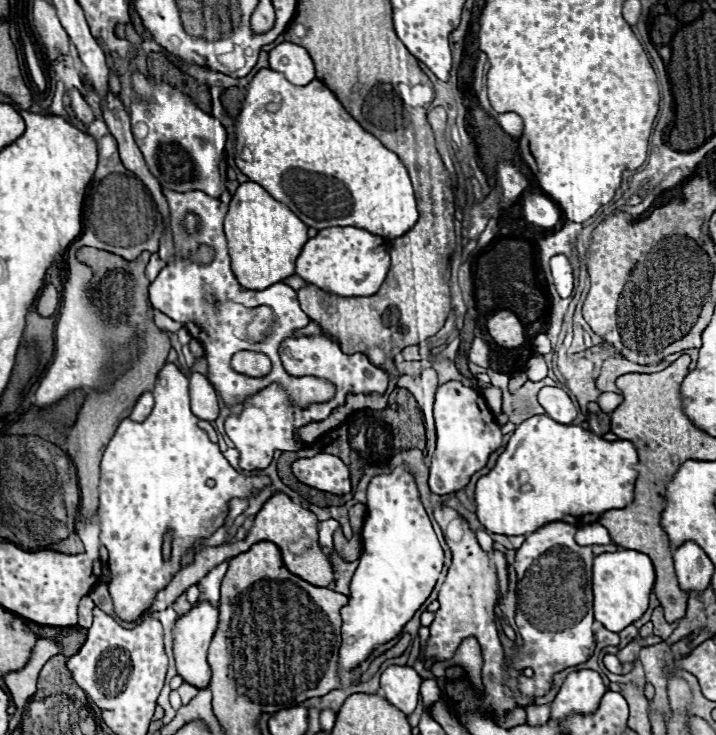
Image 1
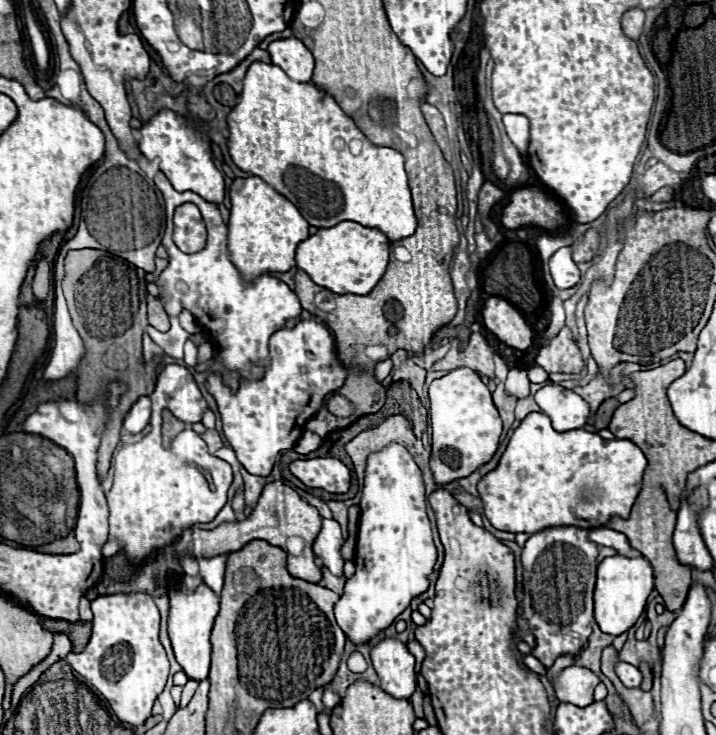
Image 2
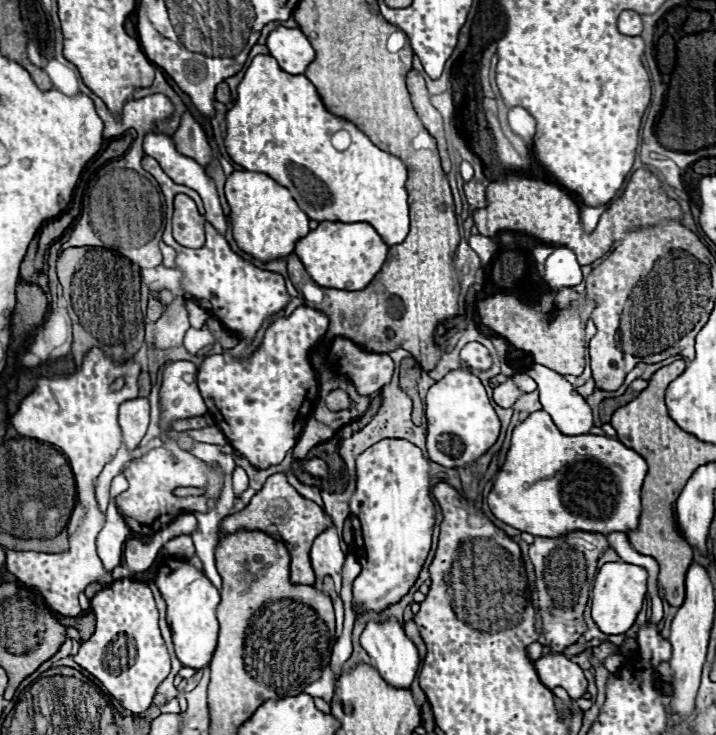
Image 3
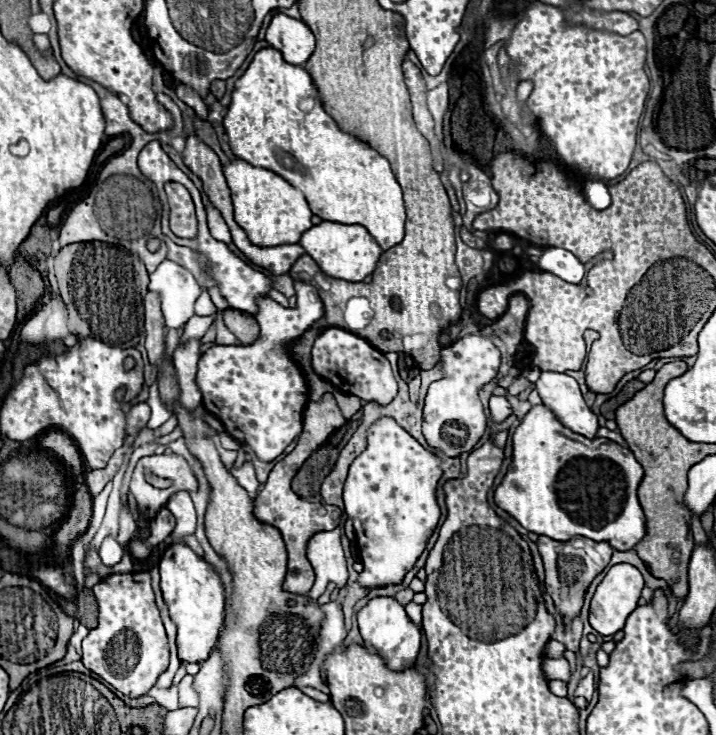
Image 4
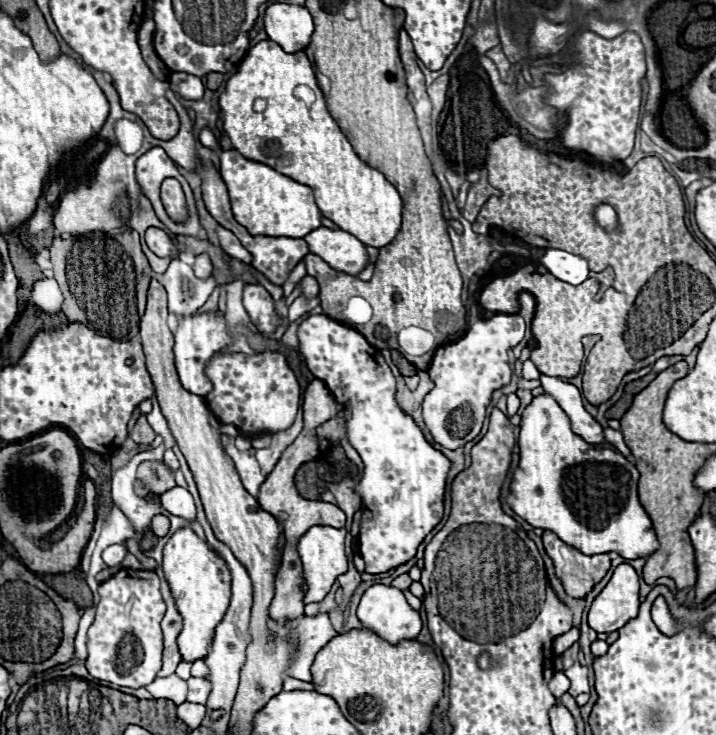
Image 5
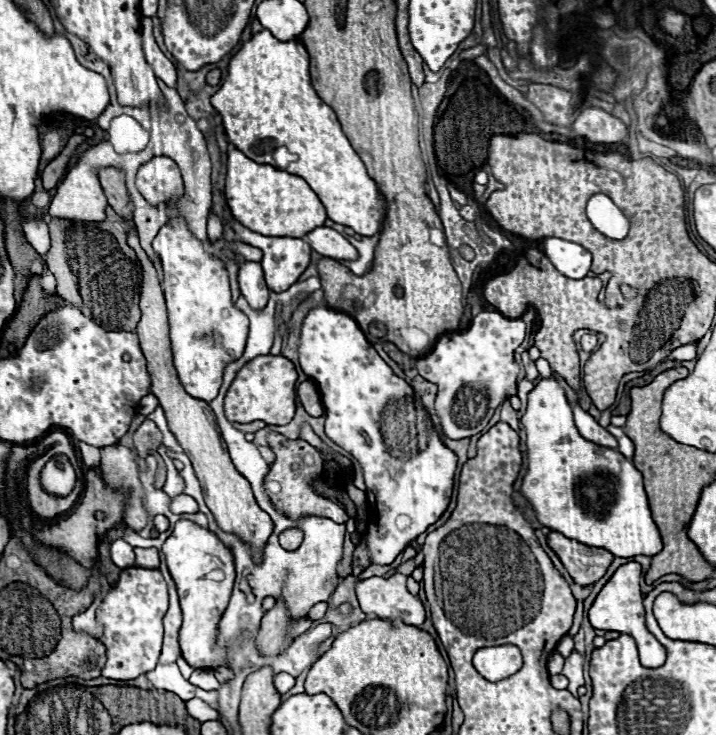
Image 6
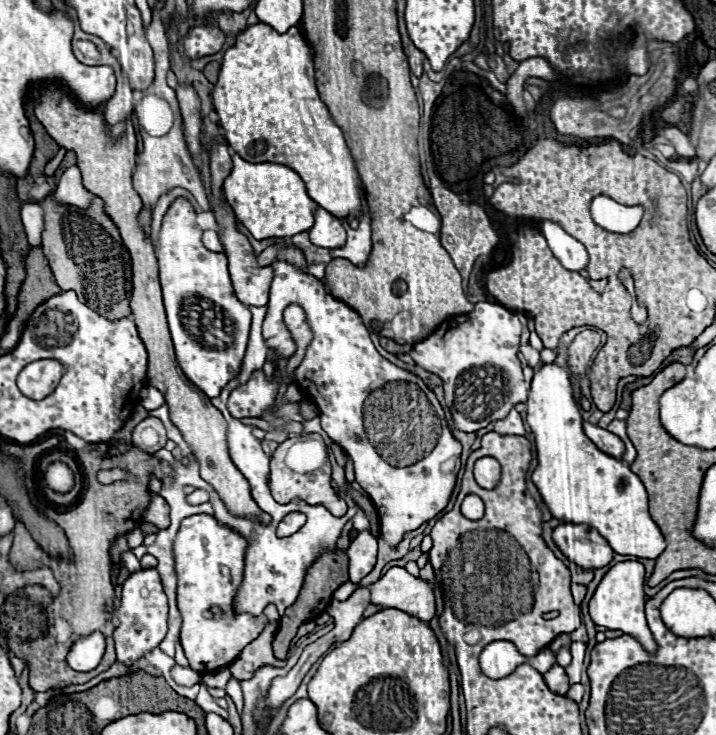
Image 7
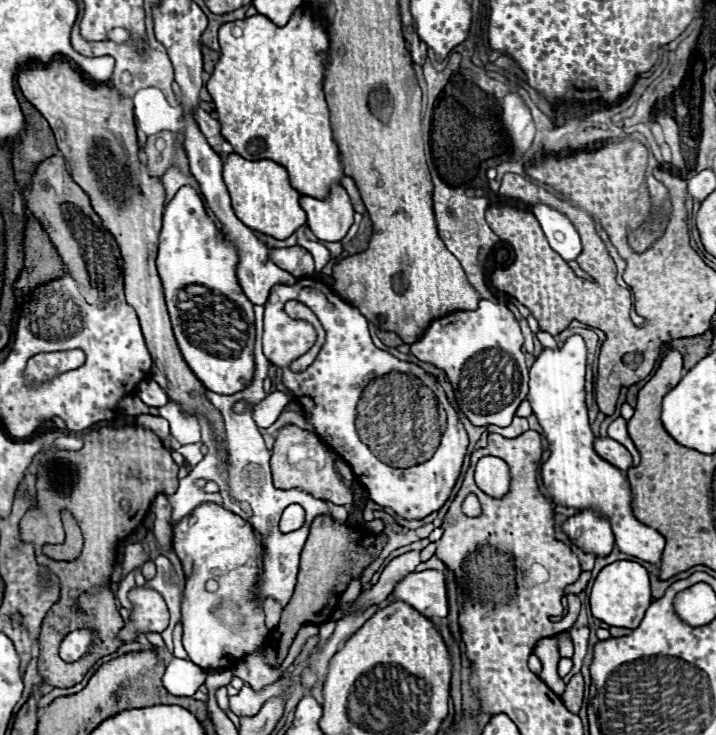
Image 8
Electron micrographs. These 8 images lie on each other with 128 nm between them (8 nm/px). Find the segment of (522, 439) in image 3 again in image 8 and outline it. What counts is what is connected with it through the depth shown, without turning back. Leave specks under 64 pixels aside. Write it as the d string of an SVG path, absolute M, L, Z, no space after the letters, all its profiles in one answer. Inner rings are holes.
M574 334L554 350L542 348L540 356L530 368L530 392L534 416L544 428L548 440L550 458L542 464L542 480L548 486L548 494L558 506L572 506L576 510L592 508L610 520L616 546L620 552L632 554L644 562L660 566L664 552L664 538L654 528L644 526L632 514L632 492L626 474L616 470L610 462L602 460L594 452L594 432L588 422L586 408L586 342Z

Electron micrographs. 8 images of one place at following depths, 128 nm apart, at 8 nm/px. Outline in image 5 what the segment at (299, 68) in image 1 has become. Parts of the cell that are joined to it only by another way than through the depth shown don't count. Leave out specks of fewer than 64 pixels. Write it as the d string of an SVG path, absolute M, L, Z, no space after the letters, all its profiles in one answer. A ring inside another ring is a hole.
M272 4L264 12L264 28L270 40L286 52L304 50L314 32L312 16L298 4Z

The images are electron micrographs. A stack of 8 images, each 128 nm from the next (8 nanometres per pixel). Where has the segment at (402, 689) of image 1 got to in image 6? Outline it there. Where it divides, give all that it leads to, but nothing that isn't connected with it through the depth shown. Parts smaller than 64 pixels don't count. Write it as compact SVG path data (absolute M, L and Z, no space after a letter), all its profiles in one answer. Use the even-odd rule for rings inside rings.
M392 574L388 578L384 576L372 576L366 580L358 580L356 582L356 594L360 600L360 608L368 614L368 618L400 618L410 626L420 626L426 620L426 610L424 604L418 596L410 594L406 588L406 576L404 574Z

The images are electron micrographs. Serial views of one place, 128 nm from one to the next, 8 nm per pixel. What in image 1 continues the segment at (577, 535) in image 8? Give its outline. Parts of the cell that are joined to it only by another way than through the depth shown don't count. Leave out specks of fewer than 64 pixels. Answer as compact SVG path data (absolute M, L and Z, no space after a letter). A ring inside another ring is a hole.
M550 522L542 528L538 528L536 532L532 532L524 544L516 550L516 574L518 574L518 588L522 590L522 598L526 604L526 616L528 622L526 624L518 624L518 632L524 640L522 646L516 646L516 658L512 662L512 668L532 668L534 670L534 678L532 684L534 688L530 688L530 694L524 696L544 696L546 692L550 692L552 688L552 674L568 668L568 666L576 666L586 662L592 652L594 652L594 632L592 632L592 624L594 624L594 616L592 616L592 548L590 546L578 546L574 540L576 534L576 526L566 524L566 522Z

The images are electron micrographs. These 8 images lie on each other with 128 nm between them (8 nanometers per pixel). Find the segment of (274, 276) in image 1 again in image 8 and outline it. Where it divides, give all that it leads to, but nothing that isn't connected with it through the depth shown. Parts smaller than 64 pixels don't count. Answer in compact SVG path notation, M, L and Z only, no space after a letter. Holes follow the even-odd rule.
M228 154L222 164L222 178L230 192L236 216L252 230L274 236L278 240L286 240L306 222L306 212L298 206L298 198L302 194L290 186L288 172L274 160L252 162L238 154Z

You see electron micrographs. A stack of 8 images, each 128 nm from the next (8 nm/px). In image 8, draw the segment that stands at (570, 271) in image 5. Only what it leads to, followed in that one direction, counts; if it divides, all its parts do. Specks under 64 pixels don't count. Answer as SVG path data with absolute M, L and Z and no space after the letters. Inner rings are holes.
M534 204L530 208L538 218L552 250L556 250L564 260L576 260L576 256L582 252L580 236L574 224L566 218L566 214L546 204Z

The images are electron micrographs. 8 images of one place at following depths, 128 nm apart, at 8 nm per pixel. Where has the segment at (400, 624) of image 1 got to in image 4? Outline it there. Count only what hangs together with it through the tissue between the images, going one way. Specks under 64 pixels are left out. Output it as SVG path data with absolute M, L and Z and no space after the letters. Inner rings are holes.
M388 416L368 428L366 442L366 450L350 466L344 504L348 518L354 520L364 564L358 582L366 588L378 588L400 584L432 536L440 520L436 488L442 476L442 460L422 448L414 436Z

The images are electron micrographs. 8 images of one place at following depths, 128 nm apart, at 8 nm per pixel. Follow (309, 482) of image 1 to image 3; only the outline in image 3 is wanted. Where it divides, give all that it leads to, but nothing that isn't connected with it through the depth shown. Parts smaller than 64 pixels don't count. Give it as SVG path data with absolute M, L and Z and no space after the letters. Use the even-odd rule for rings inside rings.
M312 458L312 460L308 460L308 462L304 464L304 470L306 470L306 472L310 472L312 476L330 478L330 474L328 474L328 466L326 466L322 460L318 460L318 458Z

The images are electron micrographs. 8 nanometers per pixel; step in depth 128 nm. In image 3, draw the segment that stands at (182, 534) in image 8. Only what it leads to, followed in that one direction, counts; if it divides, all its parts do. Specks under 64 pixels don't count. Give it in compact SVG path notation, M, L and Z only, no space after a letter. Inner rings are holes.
M168 558L168 562L158 570L156 586L168 604L166 620L172 628L172 640L178 660L190 668L208 666L216 650L216 638L218 638L218 620L216 620L216 608L220 604L218 588L204 576L202 570L196 570L188 560L180 558Z

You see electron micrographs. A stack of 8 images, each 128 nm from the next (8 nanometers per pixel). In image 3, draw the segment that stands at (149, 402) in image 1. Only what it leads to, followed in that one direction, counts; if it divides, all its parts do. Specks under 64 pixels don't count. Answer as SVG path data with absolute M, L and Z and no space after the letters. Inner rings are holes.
M134 398L134 400L126 400L120 406L120 414L118 414L118 424L122 430L122 438L128 450L138 448L142 436L146 434L148 428L148 398Z

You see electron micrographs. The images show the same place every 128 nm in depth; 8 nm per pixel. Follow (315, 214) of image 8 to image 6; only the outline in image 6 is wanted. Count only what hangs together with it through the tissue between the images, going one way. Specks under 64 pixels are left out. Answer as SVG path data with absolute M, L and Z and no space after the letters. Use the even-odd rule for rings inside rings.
M318 226L312 232L304 236L304 240L316 250L318 254L334 260L356 260L358 252L356 248L334 228L328 226Z

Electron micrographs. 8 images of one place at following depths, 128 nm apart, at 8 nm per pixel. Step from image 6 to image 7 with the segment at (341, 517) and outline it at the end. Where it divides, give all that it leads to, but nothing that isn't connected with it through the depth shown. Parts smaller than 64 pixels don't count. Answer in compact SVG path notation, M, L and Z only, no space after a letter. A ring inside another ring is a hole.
M288 438L286 442L282 442L278 448L272 454L272 460L270 460L270 490L272 490L272 496L278 500L278 502L290 502L294 498L298 500L304 500L308 504L322 504L326 506L334 516L342 516L346 514L348 506L346 502L338 496L338 492L332 488L332 470L330 470L330 464L324 464L320 470L316 472L310 472L308 476L300 476L296 472L292 472L286 464L284 464L284 450L288 450L290 446L294 444L294 438Z

